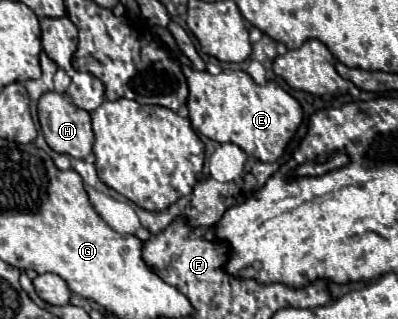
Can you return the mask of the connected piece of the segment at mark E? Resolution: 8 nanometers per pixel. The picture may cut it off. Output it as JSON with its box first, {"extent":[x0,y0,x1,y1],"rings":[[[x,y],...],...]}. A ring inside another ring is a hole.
{"extent":[184,67,304,163],"rings":[[[184,67],[184,75],[190,87],[186,105],[190,111],[190,123],[196,131],[216,139],[218,143],[230,141],[264,163],[274,163],[284,155],[288,143],[304,119],[304,113],[300,103],[280,85],[274,81],[256,85],[244,71],[210,75],[208,71]]]}

